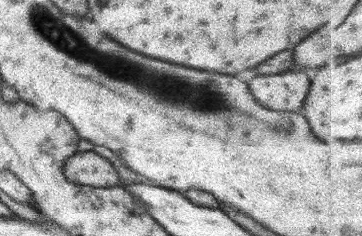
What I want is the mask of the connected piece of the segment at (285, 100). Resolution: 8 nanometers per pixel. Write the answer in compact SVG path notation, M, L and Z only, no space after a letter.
M286 72L272 76L256 76L250 80L248 88L252 96L266 108L272 110L290 110L302 112L303 102L310 88L306 74L314 72Z

